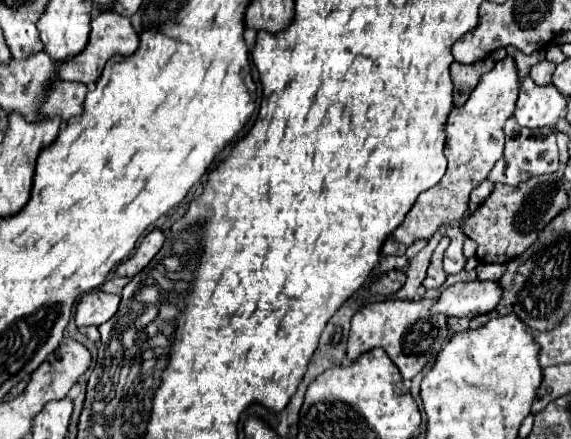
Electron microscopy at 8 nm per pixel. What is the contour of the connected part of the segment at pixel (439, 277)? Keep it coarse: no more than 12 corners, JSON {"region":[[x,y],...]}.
{"region":[[444,236],[432,254],[422,286],[440,288],[446,280],[442,268],[444,250],[450,238]]}

